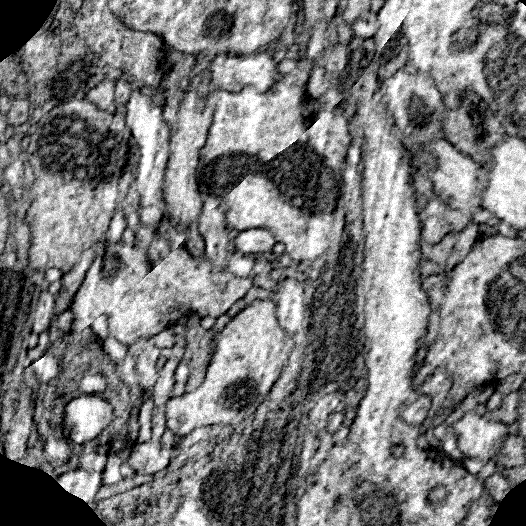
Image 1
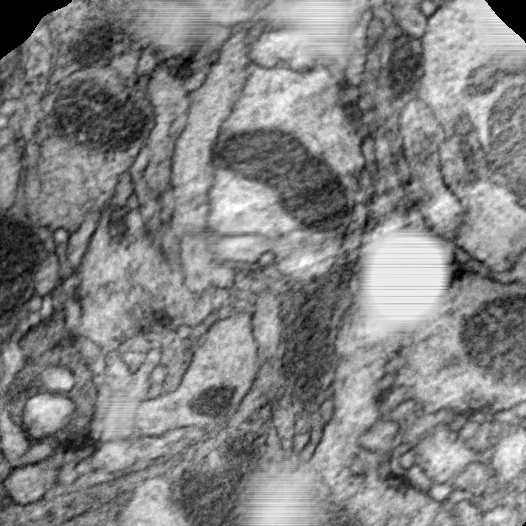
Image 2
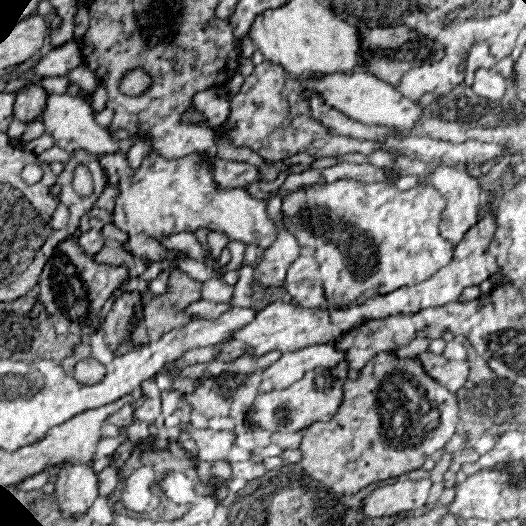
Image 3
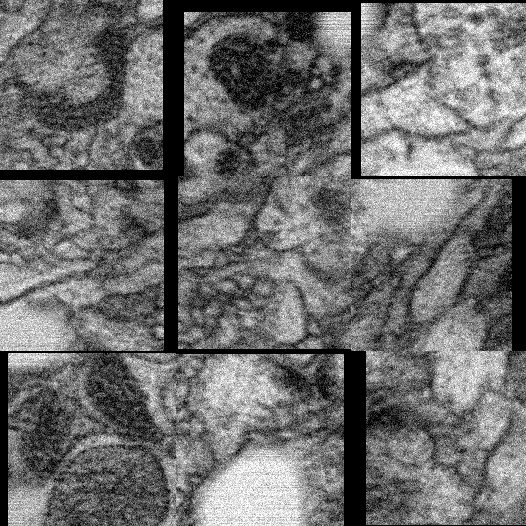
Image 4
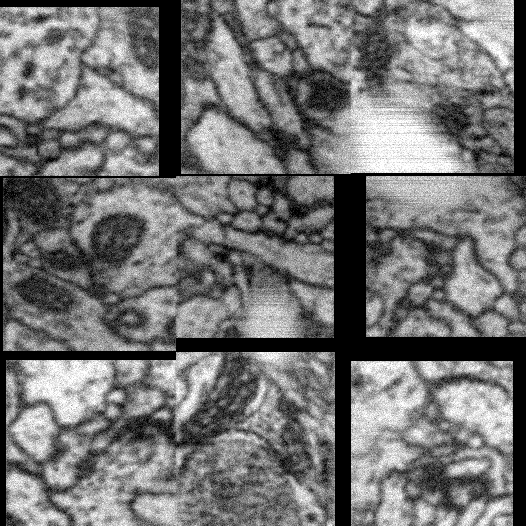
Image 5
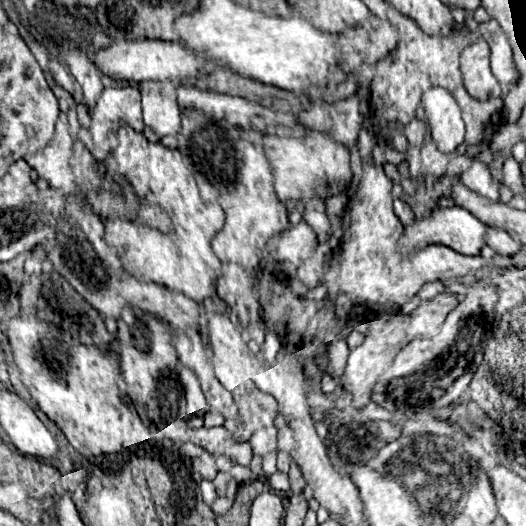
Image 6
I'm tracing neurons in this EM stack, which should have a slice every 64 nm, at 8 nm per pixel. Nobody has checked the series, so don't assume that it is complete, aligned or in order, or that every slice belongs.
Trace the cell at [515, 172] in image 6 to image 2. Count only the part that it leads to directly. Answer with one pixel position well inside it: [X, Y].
[467, 434]

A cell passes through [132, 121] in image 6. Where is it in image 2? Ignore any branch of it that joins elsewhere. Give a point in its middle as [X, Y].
[297, 49]

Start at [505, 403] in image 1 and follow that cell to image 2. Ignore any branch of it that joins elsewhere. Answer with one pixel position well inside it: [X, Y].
[490, 431]

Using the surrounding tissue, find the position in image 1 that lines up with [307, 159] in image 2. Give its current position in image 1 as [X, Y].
[296, 149]

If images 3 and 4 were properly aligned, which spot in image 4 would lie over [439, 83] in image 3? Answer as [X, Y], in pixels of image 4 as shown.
[498, 256]

